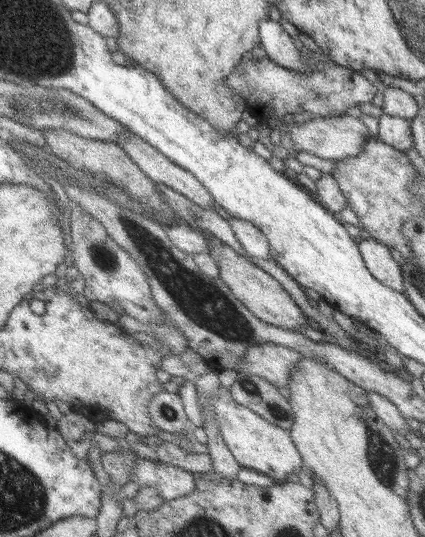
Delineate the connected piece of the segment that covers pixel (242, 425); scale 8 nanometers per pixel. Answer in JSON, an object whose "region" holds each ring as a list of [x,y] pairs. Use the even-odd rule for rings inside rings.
{"region":[[[207,370],[192,378],[192,384],[197,391],[198,411],[201,413],[202,410],[210,408],[216,431],[219,432],[225,447],[229,449],[229,453],[240,467],[267,475],[276,483],[287,480],[288,475],[295,473],[298,469],[303,470],[304,463],[301,461],[288,431],[270,425],[253,411],[235,403],[230,396],[229,387],[225,388],[219,384],[217,374],[218,371]]]}

